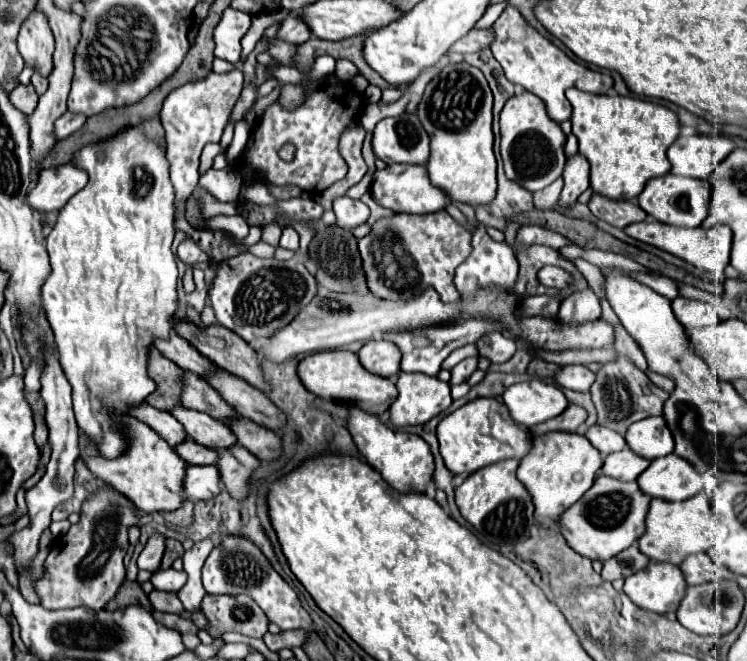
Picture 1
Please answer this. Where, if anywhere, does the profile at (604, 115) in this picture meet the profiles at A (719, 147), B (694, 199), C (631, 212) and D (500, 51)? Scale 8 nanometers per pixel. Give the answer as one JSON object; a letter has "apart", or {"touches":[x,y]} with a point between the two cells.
{"A":{"touches":[667,155]},"B":{"touches":[650,179]},"C":{"touches":[614,199]},"D":{"touches":[579,89]}}

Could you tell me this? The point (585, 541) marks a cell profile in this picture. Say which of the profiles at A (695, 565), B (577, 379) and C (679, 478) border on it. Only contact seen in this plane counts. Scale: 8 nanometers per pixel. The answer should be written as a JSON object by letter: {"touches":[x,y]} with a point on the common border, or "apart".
{"A":"apart","B":"apart","C":{"touches":[642,490]}}

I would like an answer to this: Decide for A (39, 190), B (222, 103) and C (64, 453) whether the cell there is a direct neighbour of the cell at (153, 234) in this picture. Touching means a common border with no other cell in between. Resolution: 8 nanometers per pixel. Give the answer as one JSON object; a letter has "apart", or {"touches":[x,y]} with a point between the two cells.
{"A":{"touches":[79,189]},"B":{"touches":[170,176]},"C":{"touches":[71,390]}}

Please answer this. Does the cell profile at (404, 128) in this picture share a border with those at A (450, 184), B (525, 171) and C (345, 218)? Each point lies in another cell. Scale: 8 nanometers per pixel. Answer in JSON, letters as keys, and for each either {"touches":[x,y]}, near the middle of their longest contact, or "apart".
{"A":{"touches":[428,135]},"B":"apart","C":"apart"}

